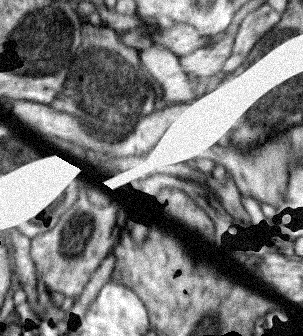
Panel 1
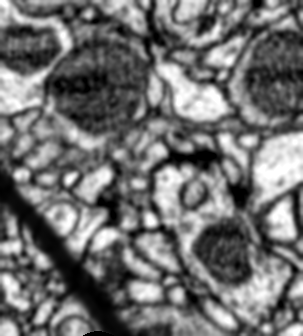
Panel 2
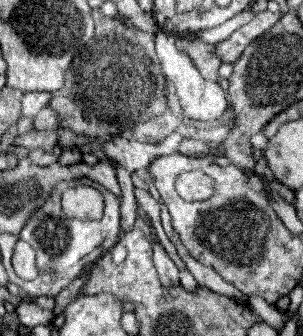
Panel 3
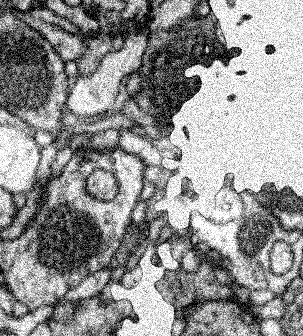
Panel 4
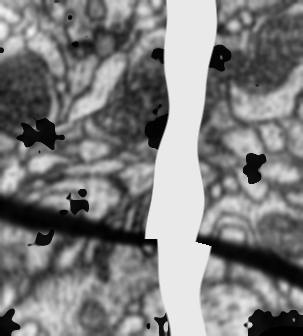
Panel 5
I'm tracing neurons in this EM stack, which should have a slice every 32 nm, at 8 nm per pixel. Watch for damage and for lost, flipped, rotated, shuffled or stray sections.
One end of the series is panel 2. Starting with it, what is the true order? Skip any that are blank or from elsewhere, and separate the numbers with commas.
2, 4, 3, 5, 1

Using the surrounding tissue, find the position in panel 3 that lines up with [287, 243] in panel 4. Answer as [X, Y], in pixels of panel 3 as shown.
[15, 245]

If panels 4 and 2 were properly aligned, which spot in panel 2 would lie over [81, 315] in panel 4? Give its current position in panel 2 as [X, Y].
[205, 315]

